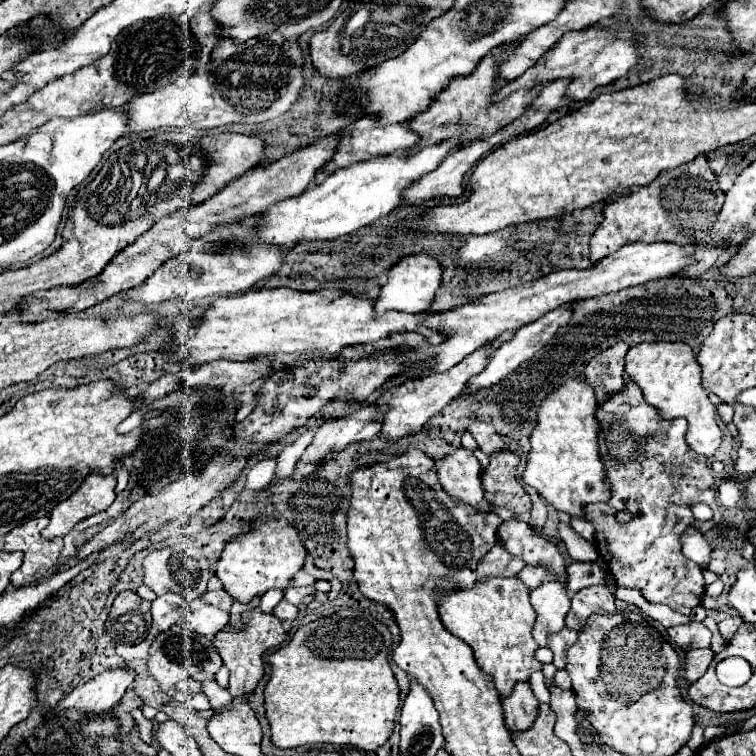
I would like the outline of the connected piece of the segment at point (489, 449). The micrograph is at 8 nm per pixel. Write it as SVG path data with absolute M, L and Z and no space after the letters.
M474 420L468 430L470 430L472 436L476 438L478 448L480 448L484 454L492 454L492 452L504 450L504 442L500 440L500 436L496 434L496 430L494 430L494 426L492 426L490 422Z

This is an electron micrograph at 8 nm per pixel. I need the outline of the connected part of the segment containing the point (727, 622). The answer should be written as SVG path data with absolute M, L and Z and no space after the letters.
M740 616L726 618L717 625L719 633L728 642L734 637L742 622Z

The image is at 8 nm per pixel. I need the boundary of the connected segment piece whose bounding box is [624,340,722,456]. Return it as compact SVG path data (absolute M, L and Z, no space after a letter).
M642 342L628 350L626 354L626 370L636 384L642 388L648 404L656 406L664 418L686 418L688 432L686 444L694 448L694 452L712 456L722 442L722 432L716 424L716 406L708 400L706 390L702 388L702 372L700 364L692 348L686 342Z

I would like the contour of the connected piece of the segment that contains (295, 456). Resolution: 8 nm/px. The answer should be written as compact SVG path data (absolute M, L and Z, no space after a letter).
M326 416L316 418L316 424L314 424L310 430L306 430L298 440L294 440L290 446L286 446L286 448L282 450L282 454L278 456L278 468L276 468L276 474L274 474L274 476L284 478L284 476L290 476L290 474L292 474L296 462L300 460L300 456L304 454L304 450L310 446L310 442L314 440L314 434L316 434L318 428L324 424L324 420L326 420Z

